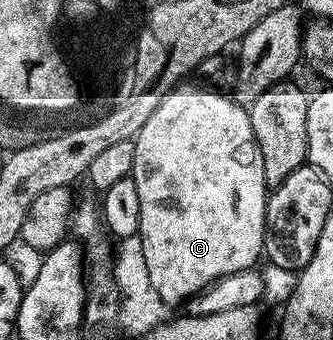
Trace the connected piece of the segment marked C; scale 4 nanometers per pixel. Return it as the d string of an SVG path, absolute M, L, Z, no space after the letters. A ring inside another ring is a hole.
M177 85L166 97L162 97L162 105L150 113L146 125L134 140L134 165L130 178L138 185L138 209L140 210L140 237L143 256L146 257L147 272L150 273L151 284L162 301L169 305L187 304L210 286L214 281L226 277L230 273L238 273L247 267L256 267L264 255L264 211L268 208L270 188L264 184L262 173L262 153L256 144L256 138L250 125L248 107L236 102L235 98L219 95L216 91L207 91L204 87L184 87Z

